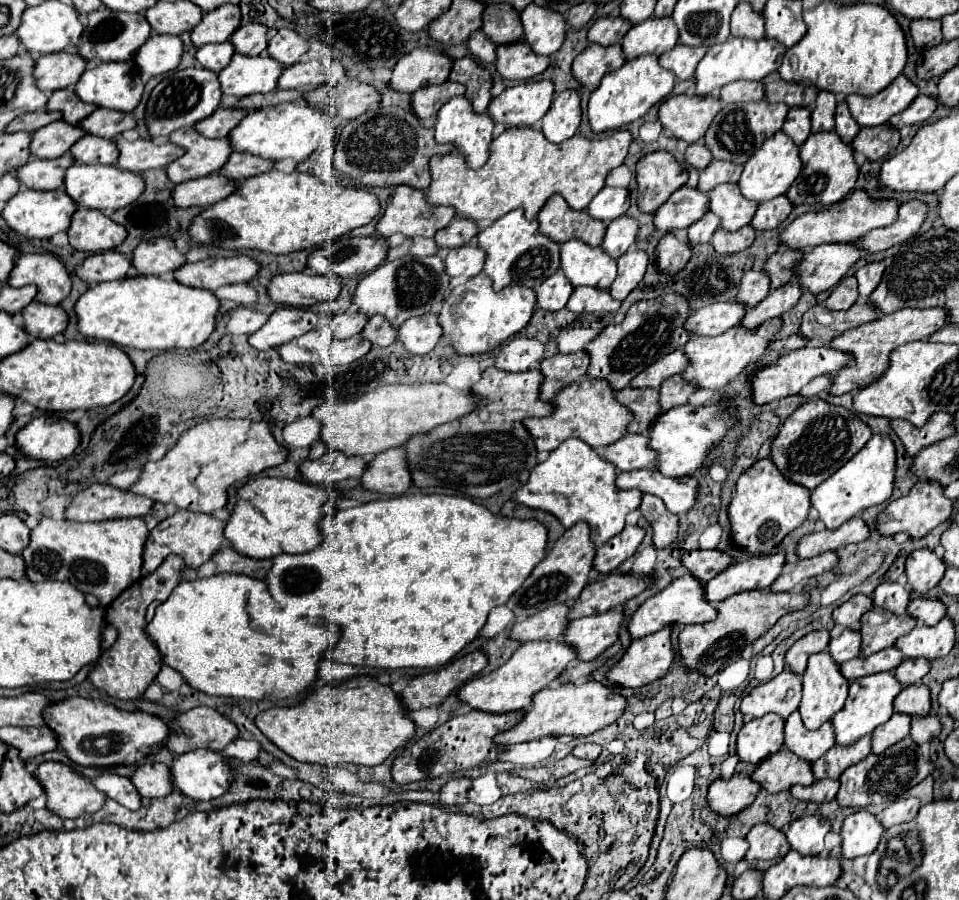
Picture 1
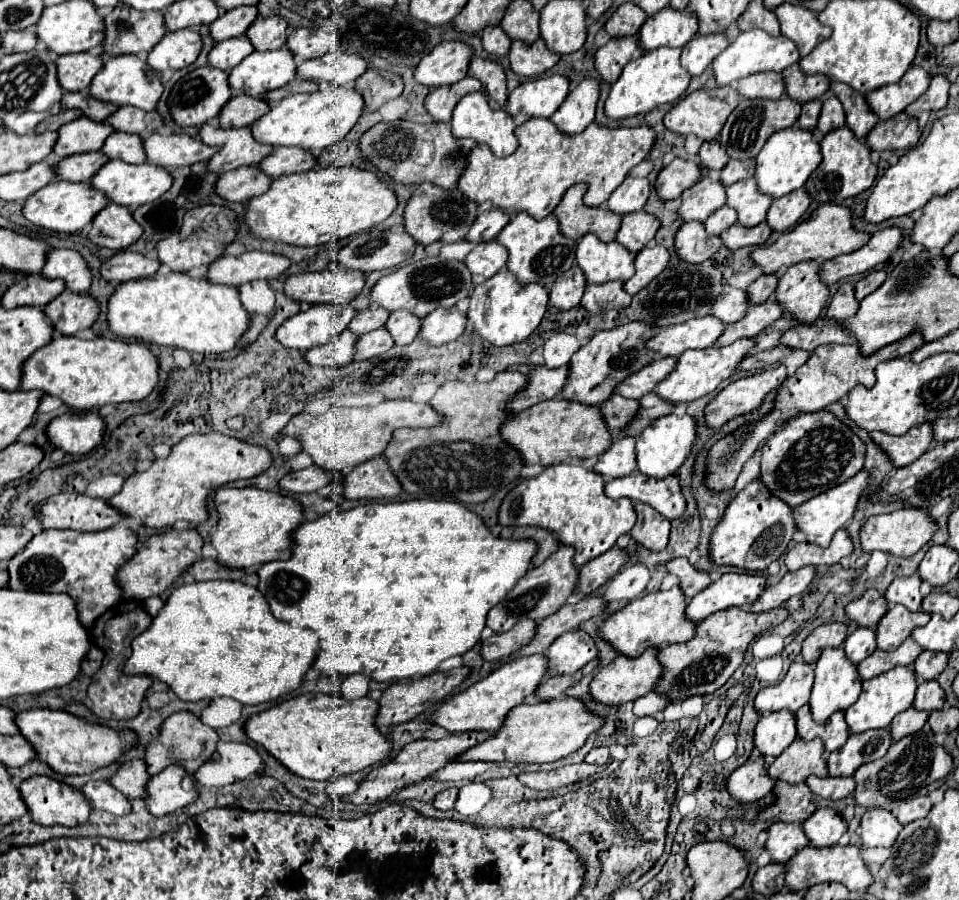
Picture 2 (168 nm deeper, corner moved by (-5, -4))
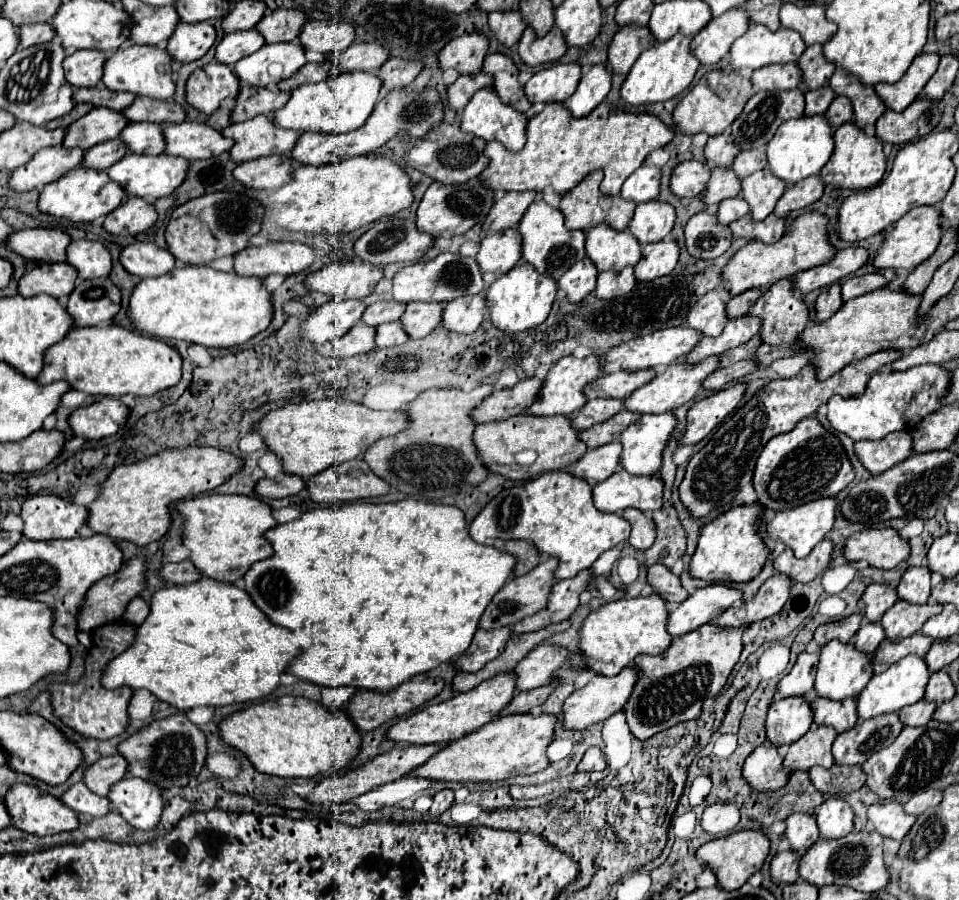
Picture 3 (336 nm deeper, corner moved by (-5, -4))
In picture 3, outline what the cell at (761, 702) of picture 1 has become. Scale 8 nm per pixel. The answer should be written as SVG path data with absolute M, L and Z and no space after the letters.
M801 652L797 656L793 670L779 682L777 692L781 696L805 696L805 694L809 694L813 690L817 660L819 660L817 654Z

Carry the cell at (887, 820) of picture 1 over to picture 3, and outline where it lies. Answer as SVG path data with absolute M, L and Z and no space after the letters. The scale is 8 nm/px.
M923 790L919 794L915 794L903 808L907 814L923 814L927 808L933 808L933 806L939 806L943 798L943 792L941 790Z

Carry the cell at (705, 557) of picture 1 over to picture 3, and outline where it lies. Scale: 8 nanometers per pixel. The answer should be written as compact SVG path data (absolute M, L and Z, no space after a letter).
M653 564L647 570L647 584L651 584L653 592L659 594L661 598L665 598L665 602L669 602L669 604L679 604L689 596L687 590L681 586L679 576L675 576L663 564Z

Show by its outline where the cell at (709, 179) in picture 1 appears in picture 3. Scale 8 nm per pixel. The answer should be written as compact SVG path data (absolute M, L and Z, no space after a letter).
M757 148L757 150L745 150L745 152L741 152L735 158L735 162L733 162L731 168L735 170L735 174L739 178L745 178L745 176L749 176L749 174L753 174L753 172L765 168L765 166L767 166L767 162L765 162L765 150Z

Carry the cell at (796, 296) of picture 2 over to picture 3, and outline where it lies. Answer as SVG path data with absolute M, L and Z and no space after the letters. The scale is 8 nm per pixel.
M785 278L781 282L775 282L771 288L767 288L761 298L751 306L749 310L751 316L757 316L761 320L761 328L759 328L759 338L765 344L771 346L779 346L779 348L787 348L797 340L797 334L807 326L809 322L809 310L805 306L805 302L801 300L801 296L793 290L791 280Z

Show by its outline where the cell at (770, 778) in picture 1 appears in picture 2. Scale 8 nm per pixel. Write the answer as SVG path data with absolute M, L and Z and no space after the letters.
M795 740L775 762L769 766L767 774L773 780L783 780L789 784L801 784L815 774L819 778L827 776L827 764L823 758L823 742L821 740Z

